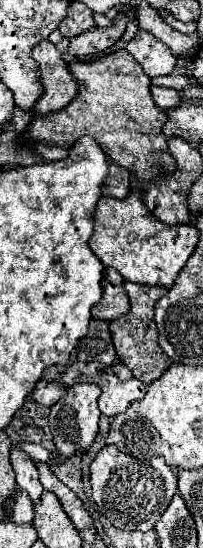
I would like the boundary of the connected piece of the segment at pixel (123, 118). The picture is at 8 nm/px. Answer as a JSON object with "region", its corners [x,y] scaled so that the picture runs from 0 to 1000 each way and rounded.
{"region":[[[576,91],[468,113],[340,113],[330,120],[360,142],[379,146],[379,175],[340,186],[340,193],[300,201],[251,204],[232,212],[182,212],[143,226],[143,237],[123,237],[123,259],[103,259],[103,266],[133,274],[163,274],[172,281],[202,281],[222,296],[271,296],[330,285],[340,266],[379,252],[438,245],[498,266],[507,281],[547,296],[626,310],[655,310],[665,325],[744,328],[783,318],[833,318],[833,310],[862,307],[852,303],[862,292],[823,277],[823,248],[803,248],[793,241],[793,226],[813,223],[813,204],[783,193],[764,193],[764,186],[744,182],[744,172],[734,172],[744,142],[704,131],[704,124],[665,113],[665,106],[626,91]]]}

